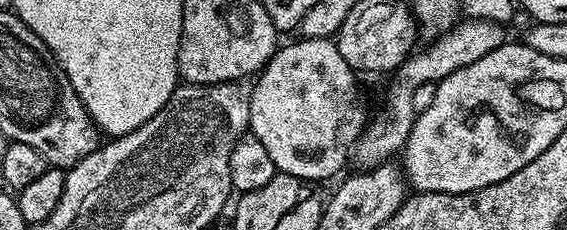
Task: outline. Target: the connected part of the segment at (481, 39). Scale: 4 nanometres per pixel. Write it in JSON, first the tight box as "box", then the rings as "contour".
{"box":[354,17,510,168],"contour":[[[465,17],[463,20],[457,21],[456,25],[448,30],[441,38],[429,41],[425,50],[413,52],[408,55],[408,59],[404,61],[404,65],[397,68],[391,75],[392,83],[388,86],[388,118],[380,118],[376,123],[369,125],[357,139],[354,145],[354,162],[356,158],[357,167],[371,168],[380,166],[389,161],[391,154],[399,155],[404,149],[406,140],[410,136],[412,126],[416,123],[417,110],[414,108],[414,92],[418,88],[422,88],[422,84],[430,84],[431,82],[440,82],[450,72],[454,72],[458,68],[462,68],[466,64],[474,64],[474,60],[482,60],[482,56],[486,56],[486,52],[494,52],[494,48],[504,45],[509,41],[510,34],[507,34],[505,27],[498,22],[491,22],[489,19],[478,19]]]}

